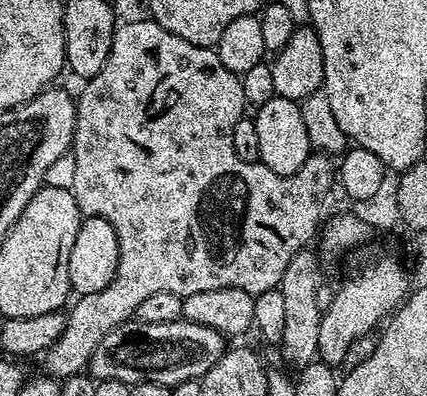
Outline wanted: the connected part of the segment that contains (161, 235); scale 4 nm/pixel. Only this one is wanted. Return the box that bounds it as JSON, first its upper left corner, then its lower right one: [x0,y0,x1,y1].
[45,20,337,380]

